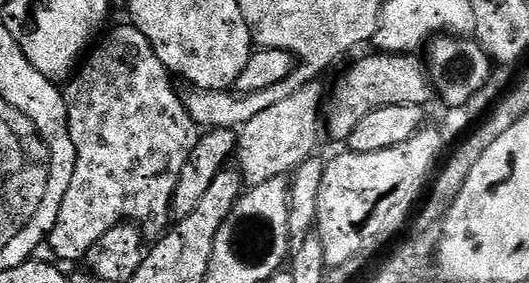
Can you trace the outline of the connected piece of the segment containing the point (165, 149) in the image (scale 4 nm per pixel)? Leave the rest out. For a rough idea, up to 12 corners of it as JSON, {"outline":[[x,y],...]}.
{"outline":[[139,30],[66,83],[60,263],[158,239],[200,127]]}

